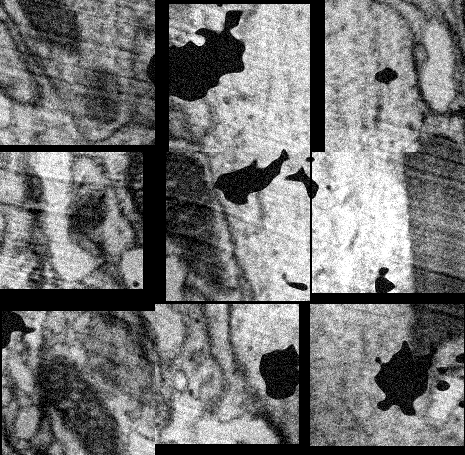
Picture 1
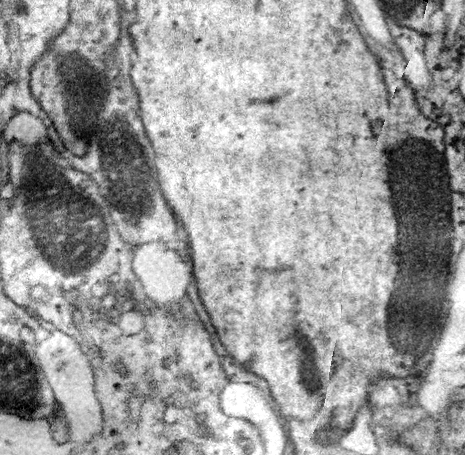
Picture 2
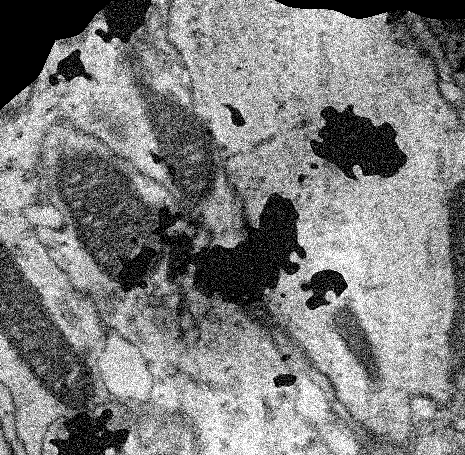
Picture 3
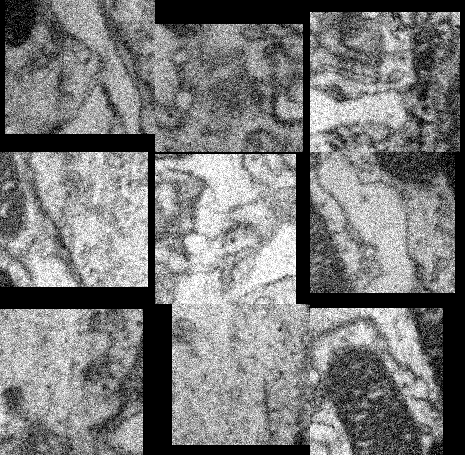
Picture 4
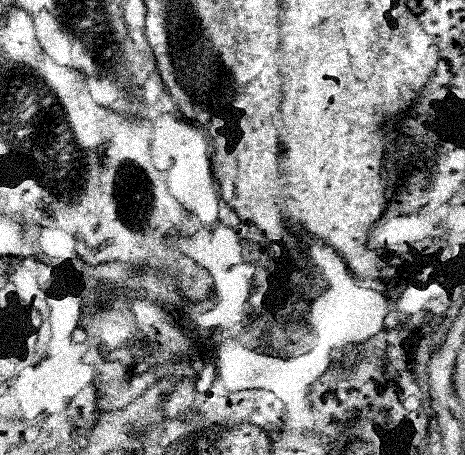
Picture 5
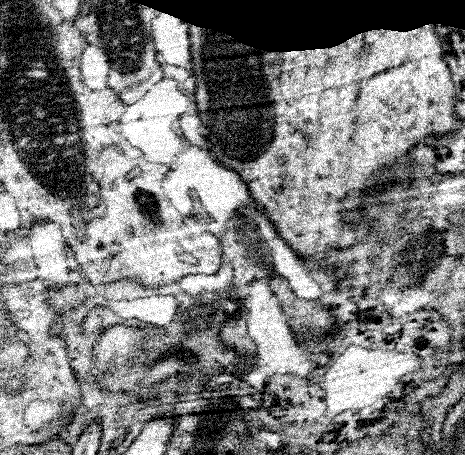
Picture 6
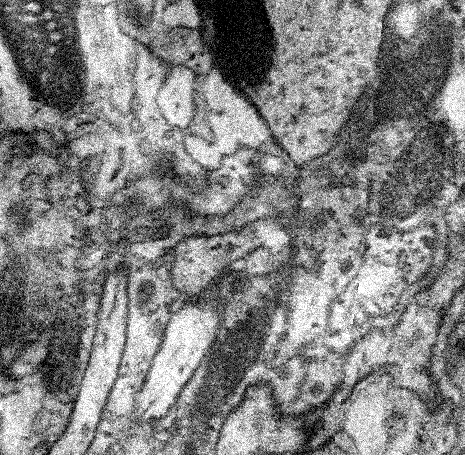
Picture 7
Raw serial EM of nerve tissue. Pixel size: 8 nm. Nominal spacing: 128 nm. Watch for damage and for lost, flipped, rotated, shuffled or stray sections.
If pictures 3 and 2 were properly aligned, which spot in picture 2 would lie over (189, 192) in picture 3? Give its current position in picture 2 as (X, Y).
(117, 176)

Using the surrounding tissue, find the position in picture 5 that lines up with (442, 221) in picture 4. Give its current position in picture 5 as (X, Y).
(124, 272)

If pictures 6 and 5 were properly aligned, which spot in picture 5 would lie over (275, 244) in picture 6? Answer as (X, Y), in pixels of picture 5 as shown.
(257, 188)

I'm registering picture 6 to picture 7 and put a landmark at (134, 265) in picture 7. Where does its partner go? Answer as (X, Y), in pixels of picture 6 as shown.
(132, 328)

